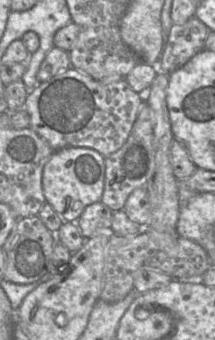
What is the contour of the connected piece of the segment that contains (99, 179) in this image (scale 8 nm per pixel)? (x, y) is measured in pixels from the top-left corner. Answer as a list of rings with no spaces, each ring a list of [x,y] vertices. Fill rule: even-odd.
[[[66,147],[54,151],[42,172],[42,189],[63,222],[76,222],[90,204],[101,201],[105,180],[105,157],[94,149]]]

